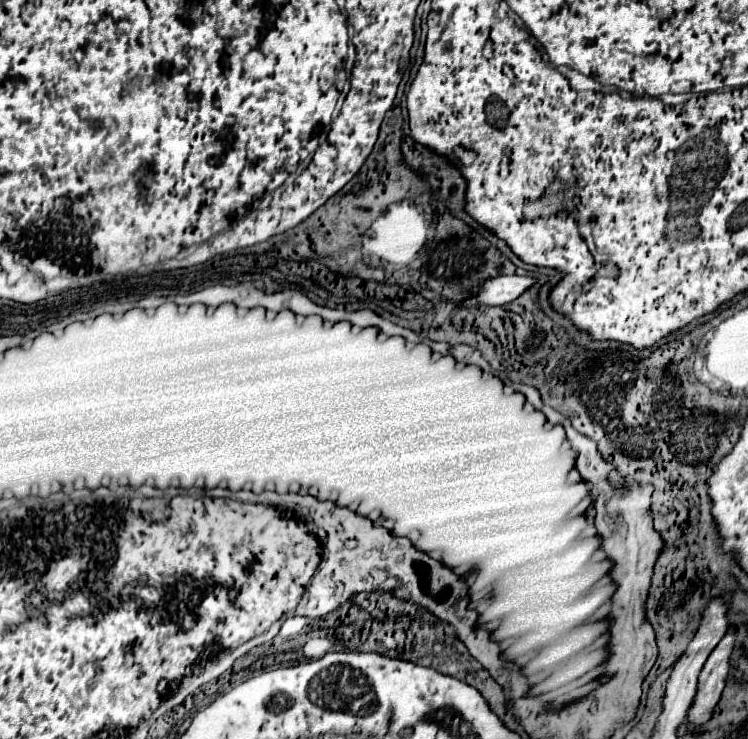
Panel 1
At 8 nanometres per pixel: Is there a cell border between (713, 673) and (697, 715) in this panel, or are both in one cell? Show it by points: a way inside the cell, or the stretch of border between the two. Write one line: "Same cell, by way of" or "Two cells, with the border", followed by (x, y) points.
Same cell, by way of (705, 689)

